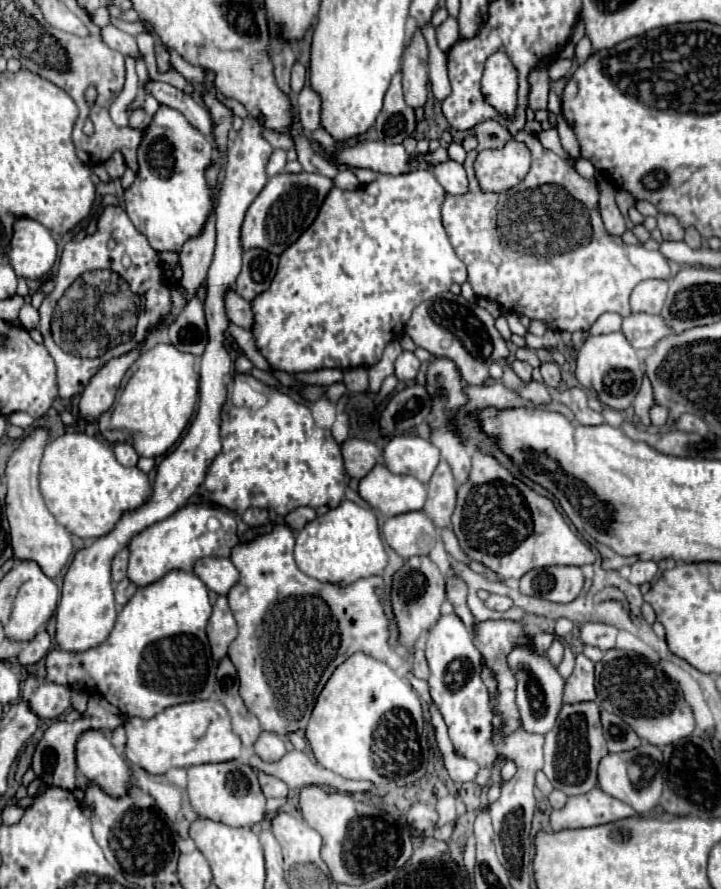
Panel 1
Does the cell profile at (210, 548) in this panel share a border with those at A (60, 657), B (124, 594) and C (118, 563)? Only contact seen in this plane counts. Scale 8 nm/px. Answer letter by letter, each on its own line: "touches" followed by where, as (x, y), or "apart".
A: touches (165, 574)
B: touches (132, 582)
C: touches (127, 562)

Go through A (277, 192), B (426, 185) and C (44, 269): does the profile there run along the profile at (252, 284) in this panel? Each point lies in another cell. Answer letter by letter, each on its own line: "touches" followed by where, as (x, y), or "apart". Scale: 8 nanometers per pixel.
A: touches (264, 249)
B: touches (272, 280)
C: apart

